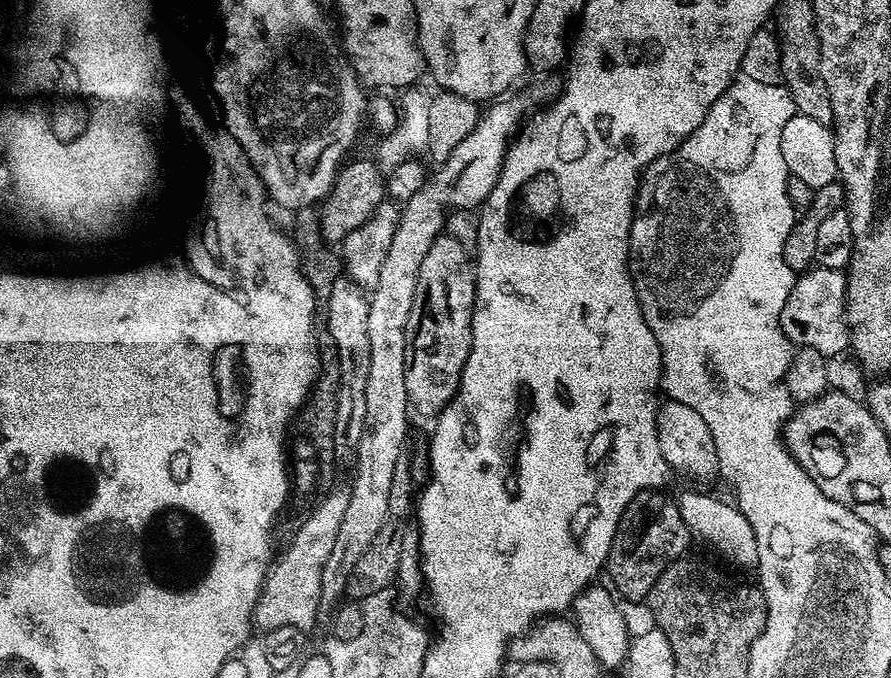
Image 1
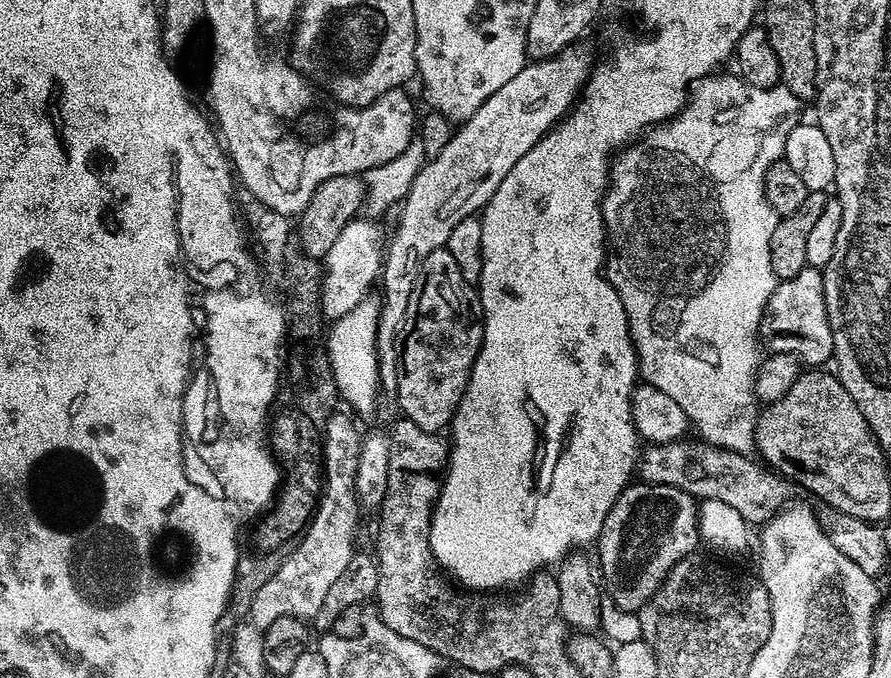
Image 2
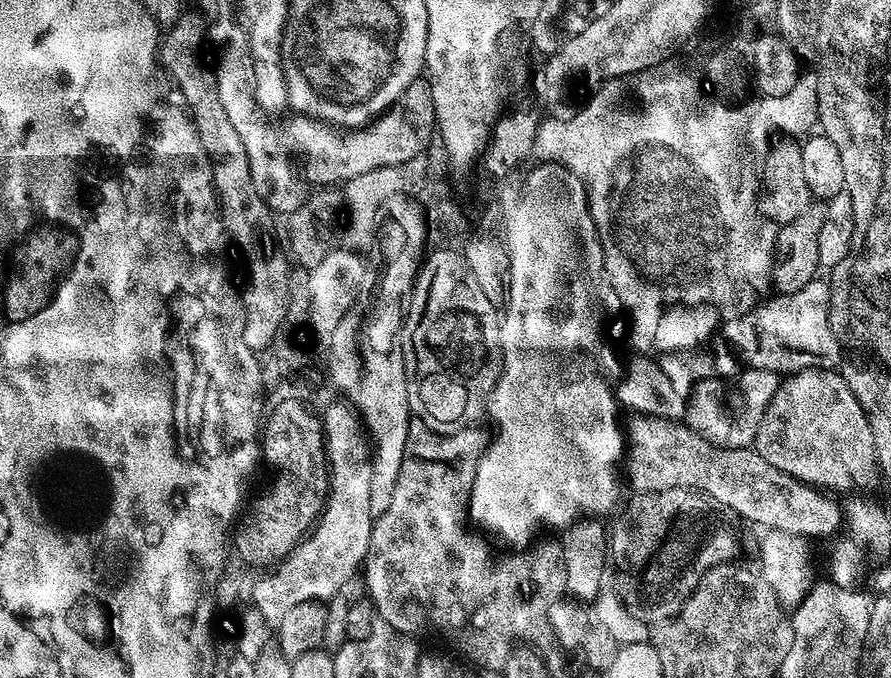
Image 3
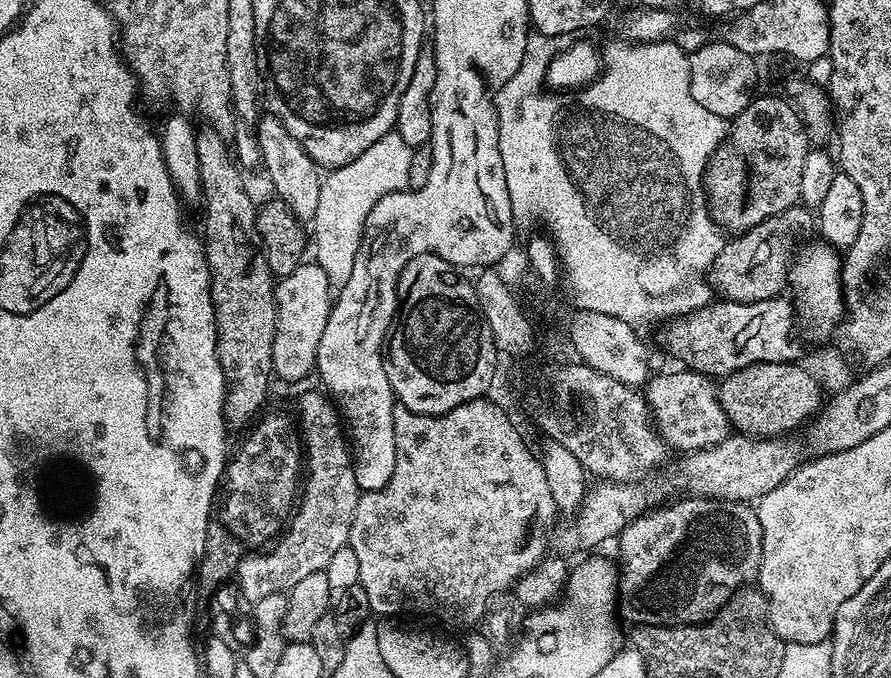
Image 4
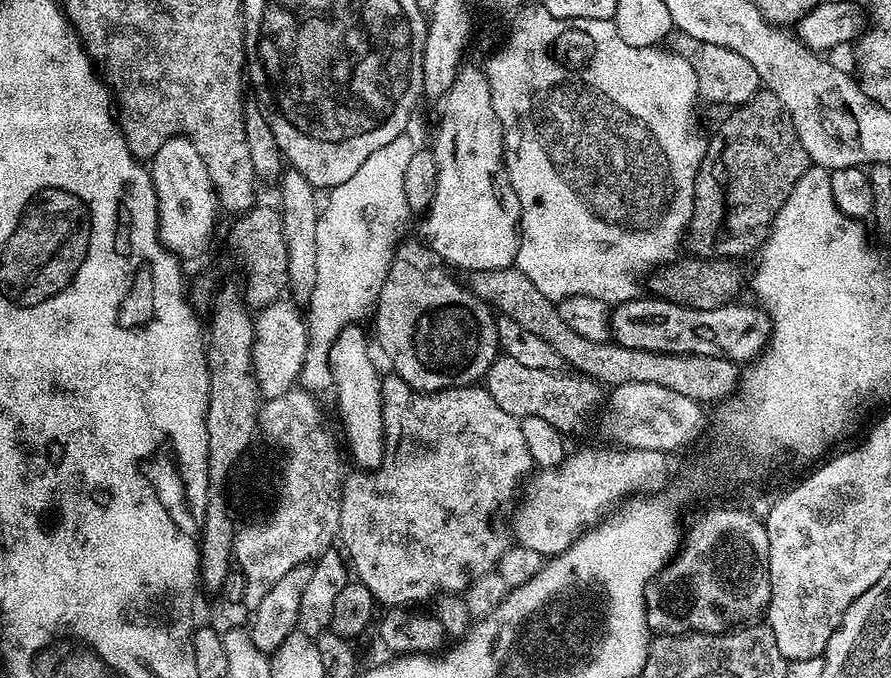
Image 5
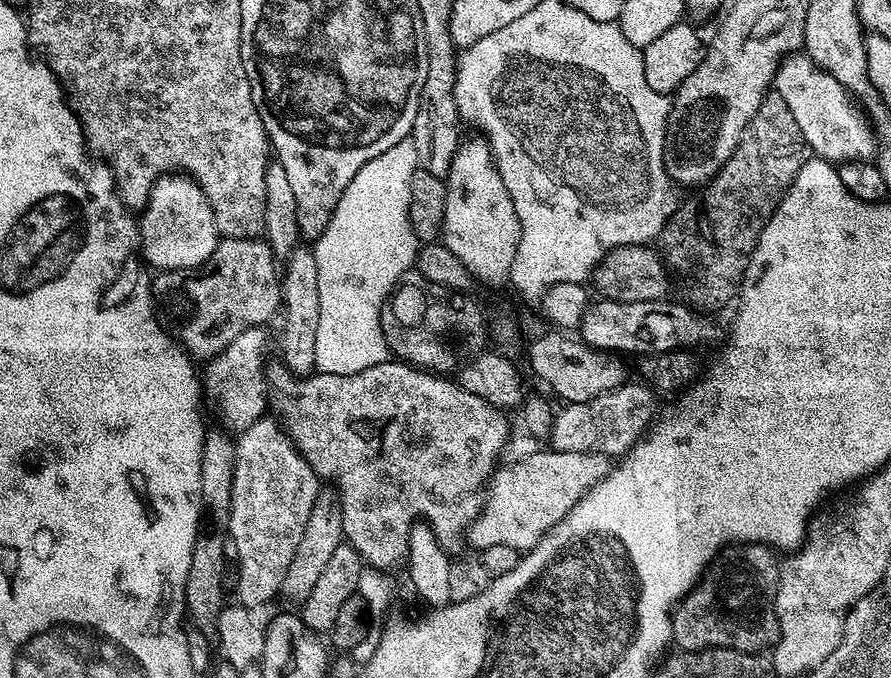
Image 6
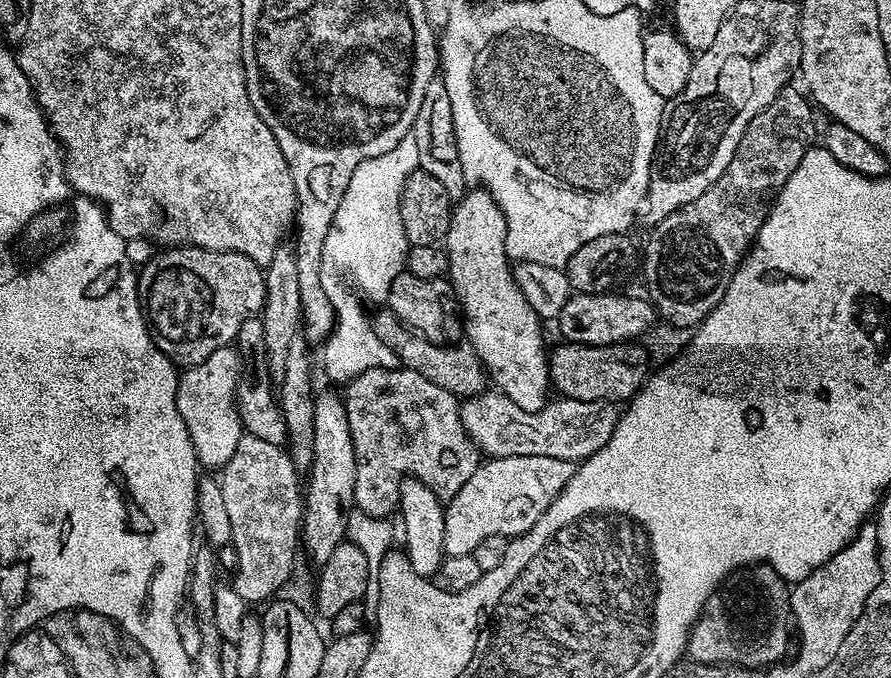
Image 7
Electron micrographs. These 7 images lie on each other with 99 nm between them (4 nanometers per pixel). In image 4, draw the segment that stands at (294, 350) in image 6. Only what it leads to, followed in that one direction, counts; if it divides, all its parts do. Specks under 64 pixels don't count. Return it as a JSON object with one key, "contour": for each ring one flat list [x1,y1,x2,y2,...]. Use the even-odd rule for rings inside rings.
{"contour":[[264,114,259,117,256,137,260,146,261,163,270,178,277,199,286,202,288,208,301,222,310,222,316,216,321,193,321,173,301,144,286,130,277,116]]}

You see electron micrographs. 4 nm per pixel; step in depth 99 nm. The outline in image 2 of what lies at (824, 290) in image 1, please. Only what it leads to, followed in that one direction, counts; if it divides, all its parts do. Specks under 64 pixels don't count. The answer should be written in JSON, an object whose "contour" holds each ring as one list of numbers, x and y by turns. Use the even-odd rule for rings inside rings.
{"contour":[[806,267,796,276,781,279,768,303,766,313,766,344,772,352,785,352,808,366,824,366,834,356,833,321,828,321,828,296,824,293,824,275,819,268]]}

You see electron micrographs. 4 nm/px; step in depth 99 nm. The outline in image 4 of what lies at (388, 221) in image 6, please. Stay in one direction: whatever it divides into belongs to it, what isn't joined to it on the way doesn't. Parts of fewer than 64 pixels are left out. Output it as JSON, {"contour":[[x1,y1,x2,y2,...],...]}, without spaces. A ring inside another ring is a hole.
{"contour":[[393,130,374,146,367,148,358,158,341,168,329,171,321,179,317,214,310,221,311,227,316,227,314,260,322,266,322,270,326,270,328,280,333,286,347,285,353,279,358,268,358,257,365,243,364,228,367,227,368,216,376,204,392,192,402,192,409,187,413,151,400,137,399,131]]}

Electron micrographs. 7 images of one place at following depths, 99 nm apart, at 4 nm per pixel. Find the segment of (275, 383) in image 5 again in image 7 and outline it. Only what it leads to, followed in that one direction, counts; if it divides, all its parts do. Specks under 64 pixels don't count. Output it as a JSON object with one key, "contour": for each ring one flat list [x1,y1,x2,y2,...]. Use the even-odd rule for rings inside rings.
{"contour":[[235,347,219,348,214,350,214,354,202,358,202,362,185,367,179,373,180,381,176,391,178,414,182,414,186,430,190,430,196,463,204,470,221,470,226,467,234,456,240,437,245,433,236,409,238,368,233,363,236,359],[228,360,232,360,232,364]]}

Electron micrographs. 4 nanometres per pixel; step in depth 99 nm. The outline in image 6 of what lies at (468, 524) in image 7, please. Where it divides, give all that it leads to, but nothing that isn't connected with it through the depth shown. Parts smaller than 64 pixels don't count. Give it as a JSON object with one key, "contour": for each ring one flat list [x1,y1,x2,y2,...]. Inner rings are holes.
{"contour":[[551,450,532,452,513,464,501,463,492,473,482,493,480,513,466,533,467,543,473,544,477,550,490,546,514,546,521,550,533,548,606,475,609,467,609,457,602,455,601,452,570,454]]}

